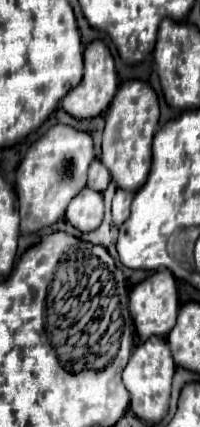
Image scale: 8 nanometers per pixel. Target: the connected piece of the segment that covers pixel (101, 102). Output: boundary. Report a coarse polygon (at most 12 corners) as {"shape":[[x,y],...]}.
{"shape":[[103,40],[85,48],[85,74],[61,100],[75,118],[103,114],[117,92]]}

